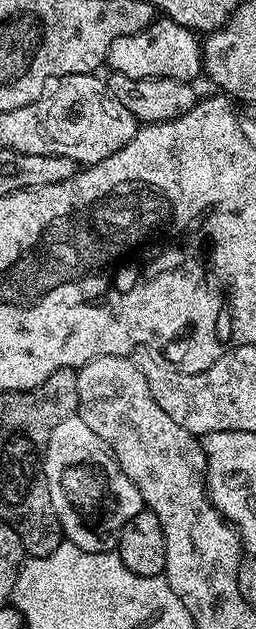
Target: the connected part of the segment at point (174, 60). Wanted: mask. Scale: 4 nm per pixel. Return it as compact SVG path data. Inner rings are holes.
M157 18L138 34L126 34L122 38L114 38L106 64L112 72L121 72L130 78L174 78L192 82L195 81L196 75L198 77L201 75L204 67L204 50L201 37L193 29L167 18Z

